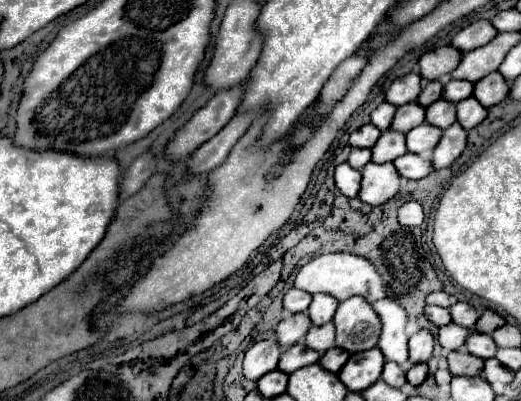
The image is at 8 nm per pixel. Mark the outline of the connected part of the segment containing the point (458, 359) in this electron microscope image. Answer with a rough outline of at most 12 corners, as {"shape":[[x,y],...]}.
{"shape":[[467,351],[447,355],[453,375],[475,377],[483,369],[483,359]]}

